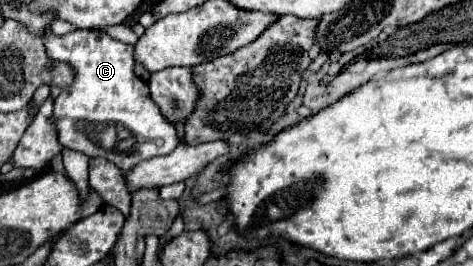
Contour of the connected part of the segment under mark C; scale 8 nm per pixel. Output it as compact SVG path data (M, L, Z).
M96 29L74 31L64 37L56 37L54 33L44 35L44 45L48 49L48 57L56 61L66 61L74 67L76 79L68 89L62 89L54 101L54 123L58 127L58 139L64 147L72 151L80 151L88 157L102 157L112 161L122 171L130 171L142 161L152 157L168 155L176 145L180 145L180 135L176 125L170 123L160 107L152 101L148 85L134 73L134 47L122 41L116 41Z

